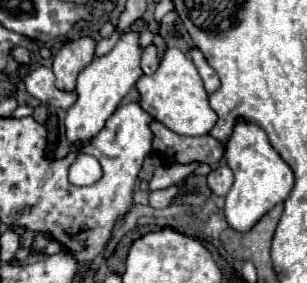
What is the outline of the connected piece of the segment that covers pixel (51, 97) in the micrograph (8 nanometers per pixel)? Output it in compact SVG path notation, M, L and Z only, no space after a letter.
M45 65L37 67L35 71L19 67L19 77L23 79L29 95L39 99L41 103L47 103L53 107L63 107L63 109L69 109L75 103L75 93L59 91L53 83L53 71Z

